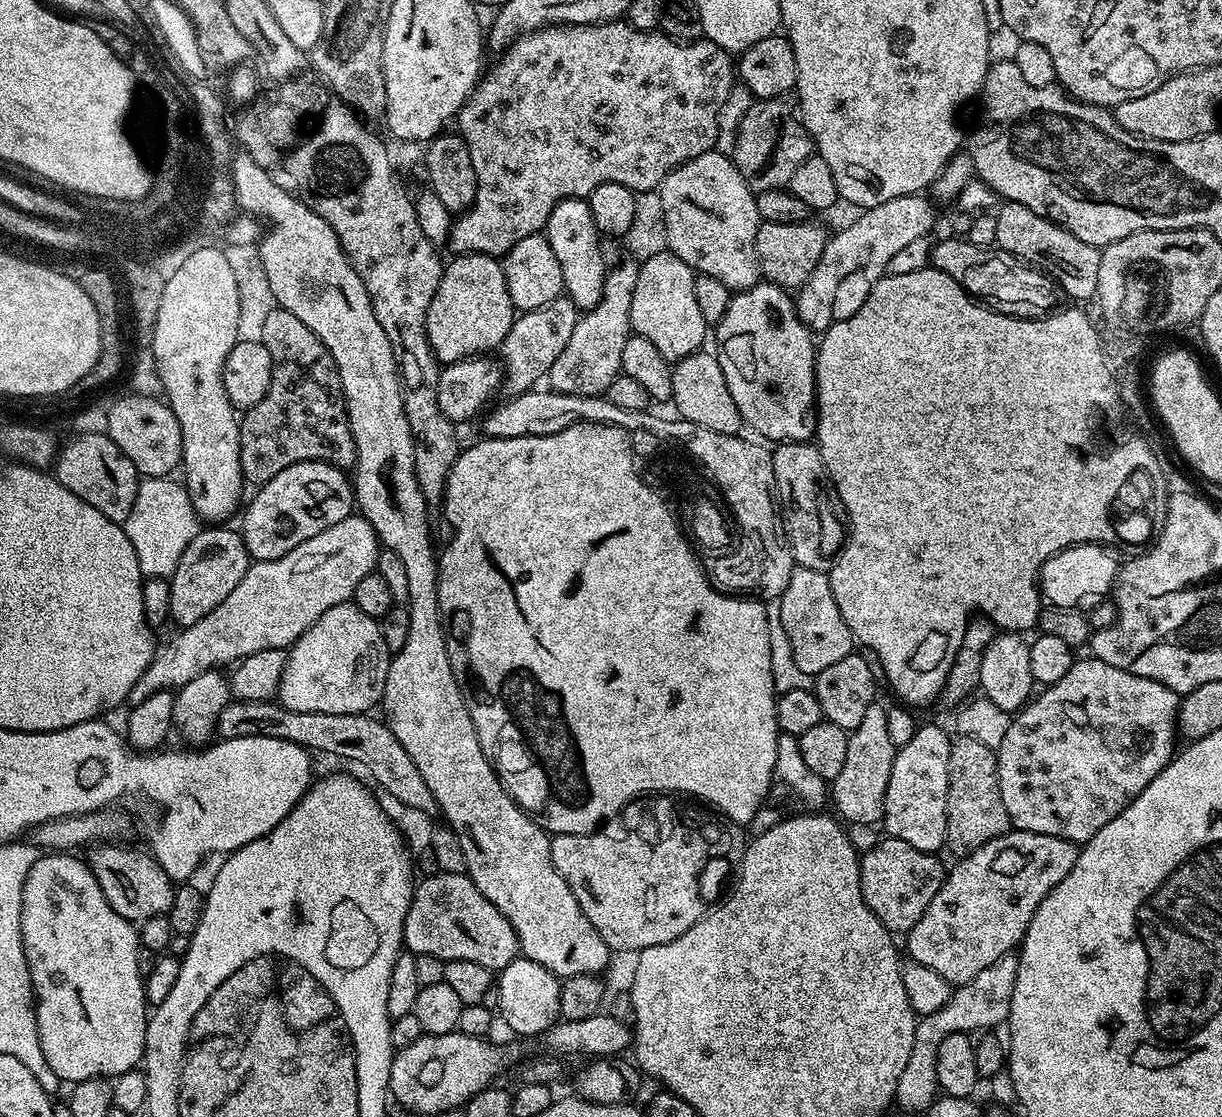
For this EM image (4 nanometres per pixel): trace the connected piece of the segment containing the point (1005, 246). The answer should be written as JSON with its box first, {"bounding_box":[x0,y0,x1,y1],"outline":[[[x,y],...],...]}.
{"bounding_box":[995,202,1101,302],"outline":[[[1004,202],[999,205],[998,211],[995,213],[997,220],[997,238],[995,247],[1001,252],[1010,252],[1015,256],[1023,256],[1025,261],[1039,262],[1041,265],[1047,266],[1053,273],[1054,279],[1060,285],[1065,297],[1073,296],[1073,301],[1084,302],[1080,300],[1092,300],[1096,295],[1096,287],[1098,286],[1098,272],[1100,270],[1100,253],[1101,249],[1094,244],[1087,244],[1074,235],[1070,230],[1066,230],[1061,224],[1055,224],[1053,220],[1049,220],[1047,216],[1039,216],[1034,210],[1030,210],[1026,206],[1015,202]]]}

